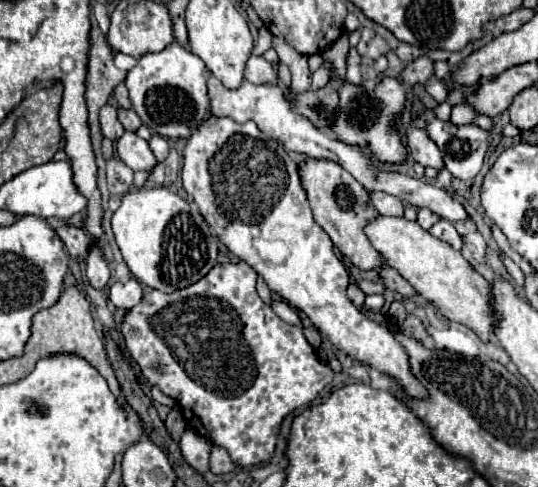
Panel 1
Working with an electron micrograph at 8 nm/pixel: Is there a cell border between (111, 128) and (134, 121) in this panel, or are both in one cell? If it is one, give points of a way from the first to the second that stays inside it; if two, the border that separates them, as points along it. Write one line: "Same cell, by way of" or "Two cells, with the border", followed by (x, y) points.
Two cells, with the border (117, 107), (117, 116), (120, 120), (120, 123), (124, 126), (125, 131)

